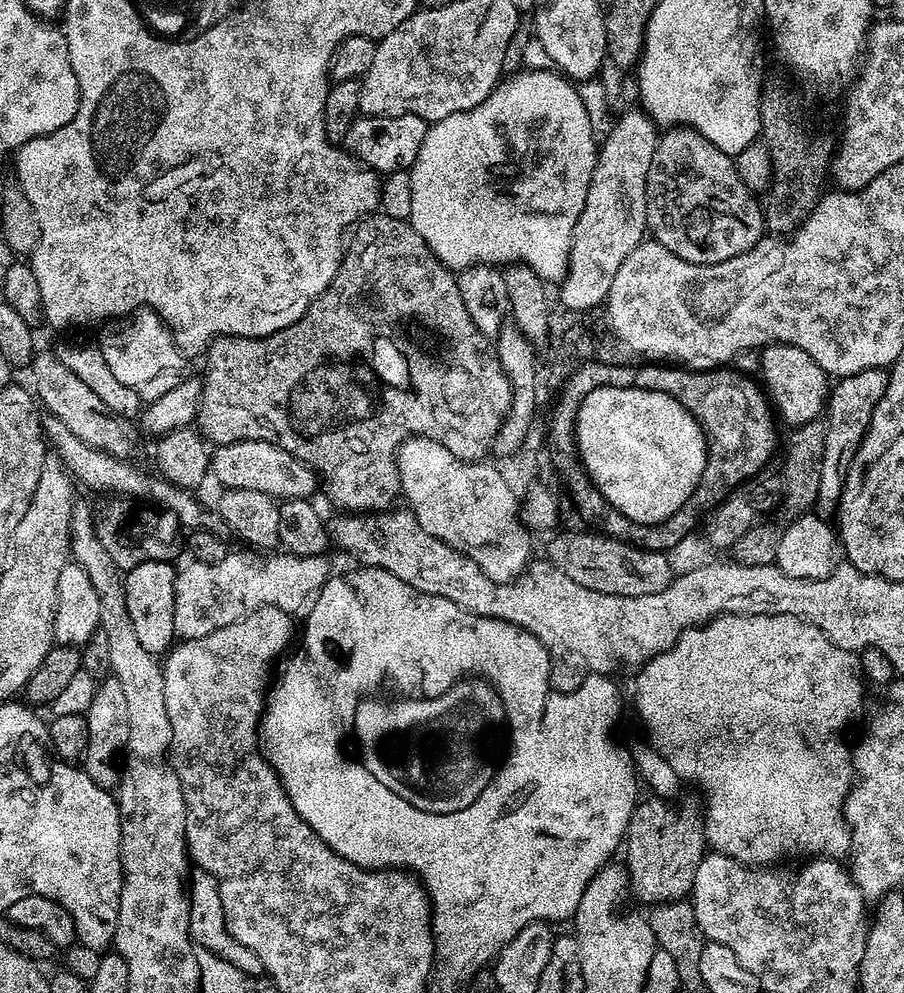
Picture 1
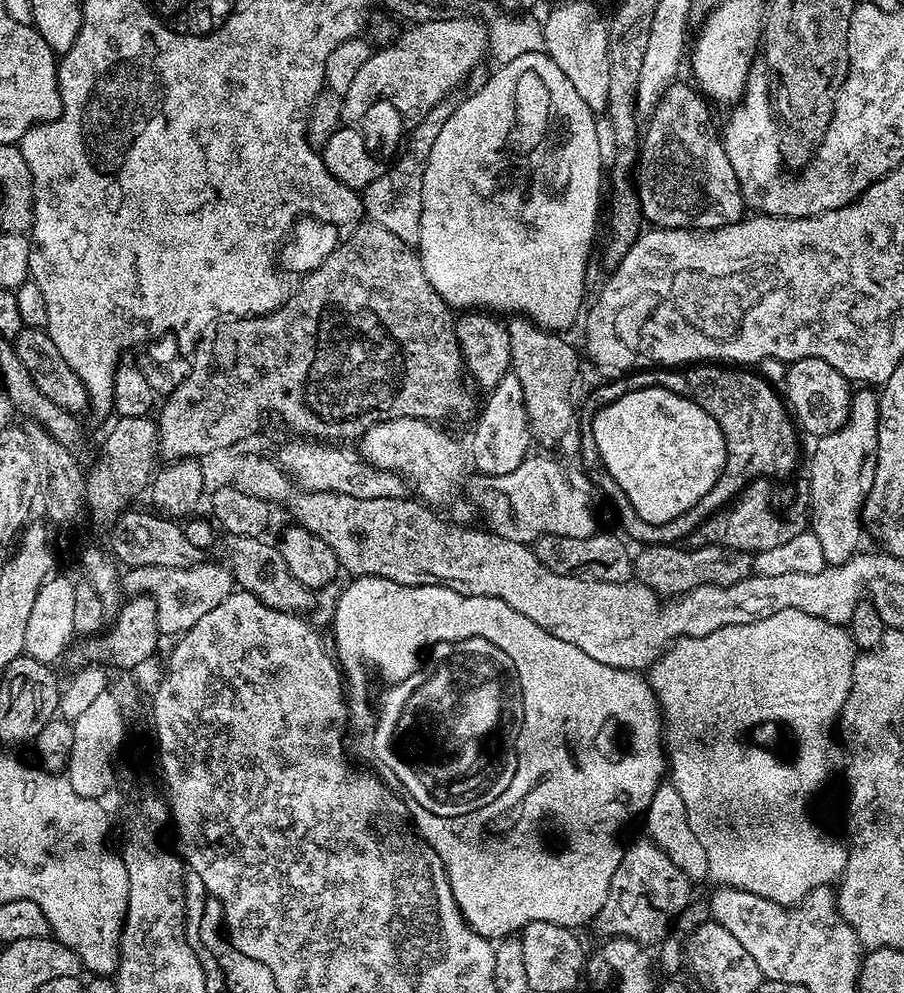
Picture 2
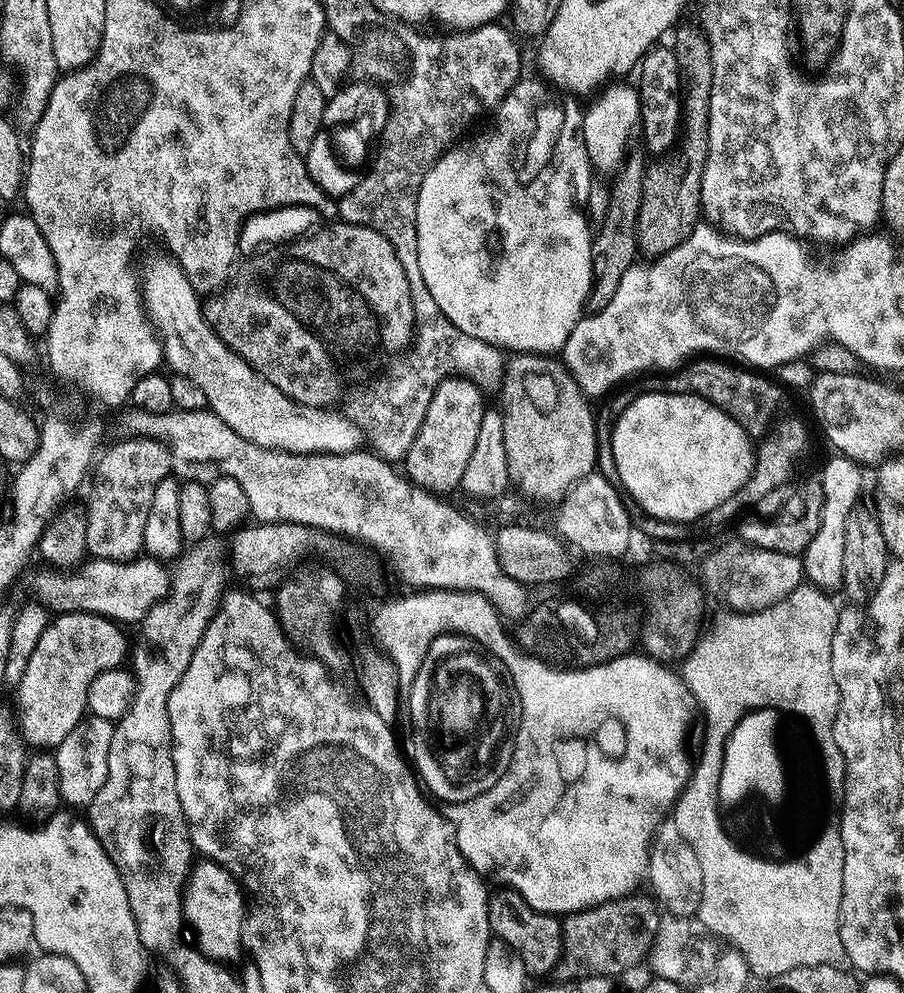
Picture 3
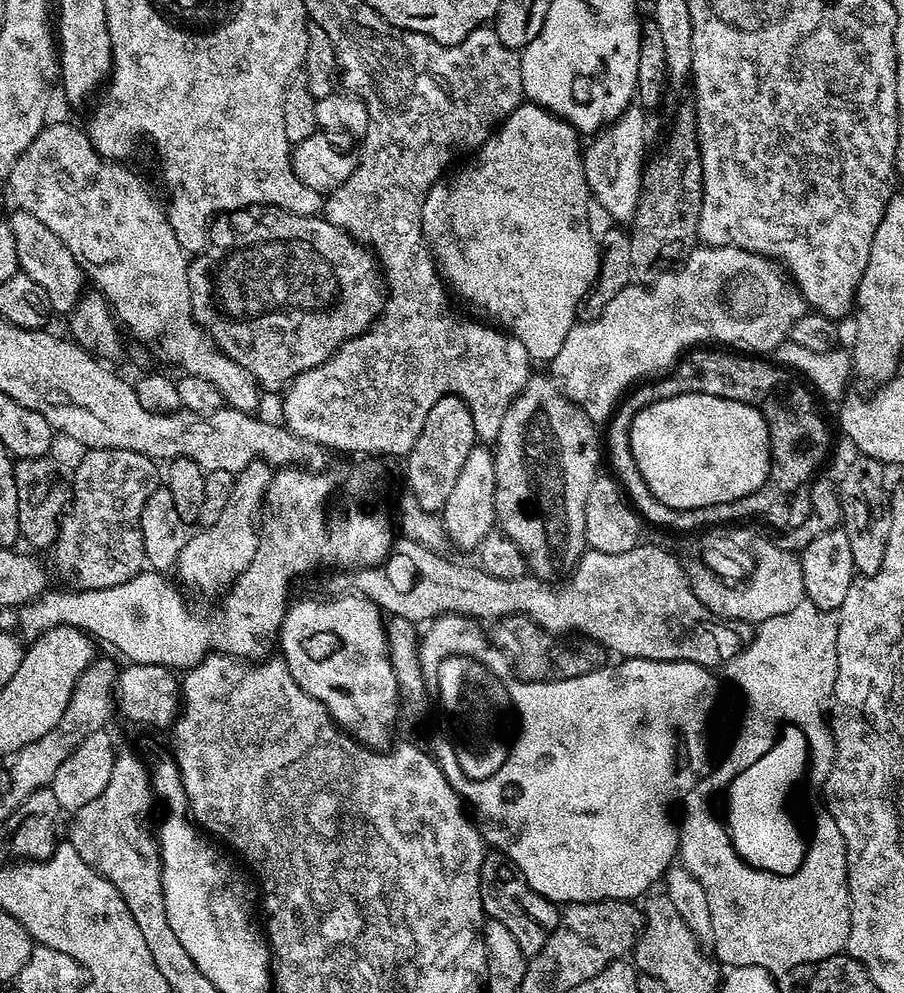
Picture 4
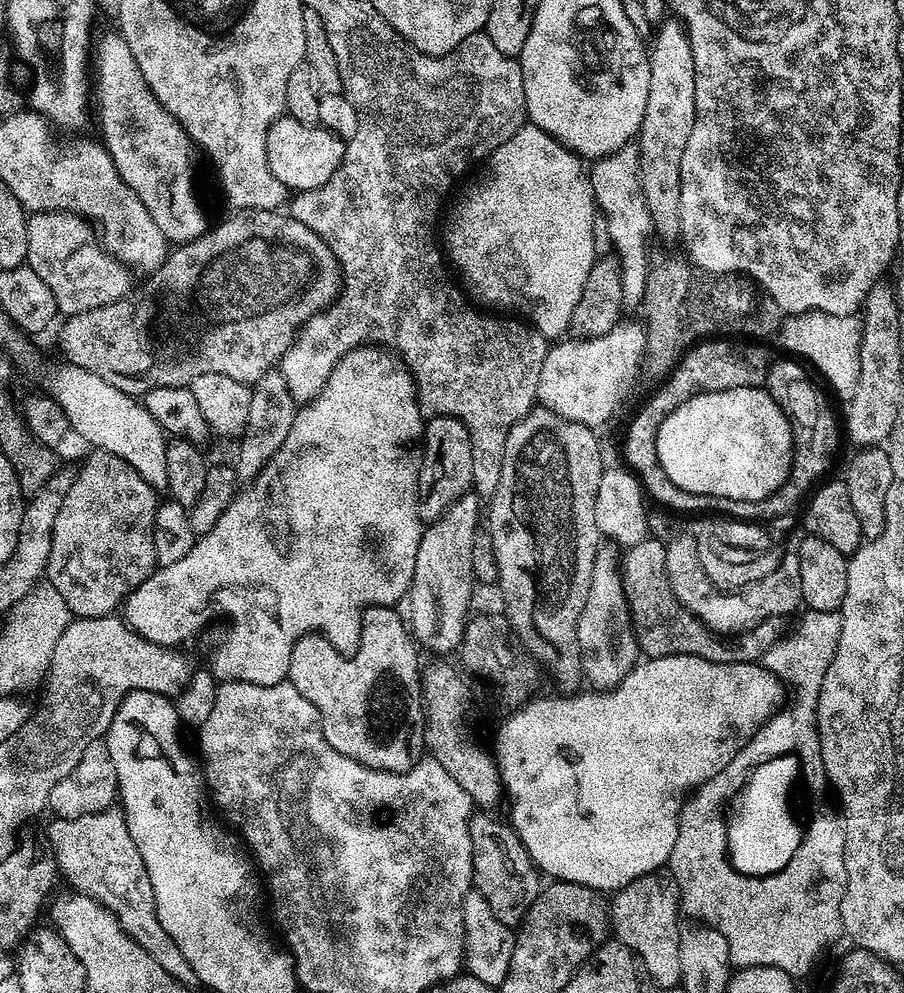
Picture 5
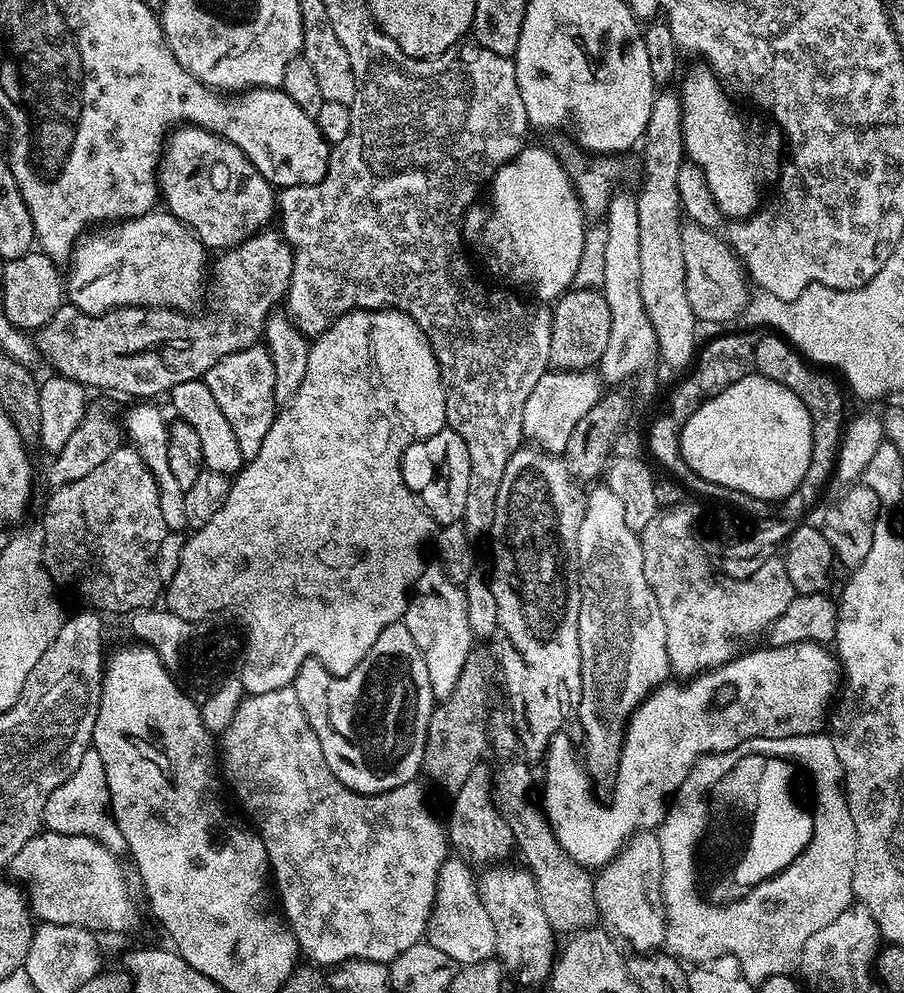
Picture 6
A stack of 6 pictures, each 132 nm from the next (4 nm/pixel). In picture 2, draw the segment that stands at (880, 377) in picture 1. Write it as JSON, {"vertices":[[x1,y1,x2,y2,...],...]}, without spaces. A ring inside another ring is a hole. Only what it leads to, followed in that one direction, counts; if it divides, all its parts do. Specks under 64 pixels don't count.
{"vertices":[[871,387,861,389,861,392,851,393,848,421,838,431,815,441,812,465,808,468,806,487,812,493,810,530,822,546,822,558,828,566,844,564,861,547,862,509,870,486,874,486,880,398]]}

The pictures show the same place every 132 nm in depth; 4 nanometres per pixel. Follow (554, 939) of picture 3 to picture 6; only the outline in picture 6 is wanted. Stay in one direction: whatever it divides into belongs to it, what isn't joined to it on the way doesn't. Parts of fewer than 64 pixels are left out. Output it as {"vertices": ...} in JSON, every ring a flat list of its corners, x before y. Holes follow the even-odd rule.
{"vertices":[[484,762,475,764,470,774,466,774,466,782,455,789,452,809,446,816,446,831,449,845,456,848,468,860,500,860,510,852,510,836,500,818,500,812,492,803,494,787,493,769,488,769]]}

